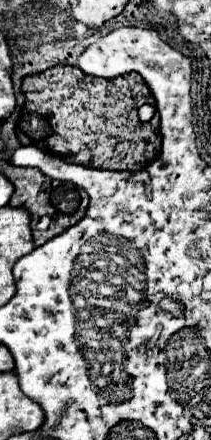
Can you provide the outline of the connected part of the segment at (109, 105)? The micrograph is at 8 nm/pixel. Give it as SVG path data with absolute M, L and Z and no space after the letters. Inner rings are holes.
M56 65L44 73L28 75L22 81L24 93L24 107L30 113L36 113L48 121L50 135L42 141L42 147L54 155L60 155L68 163L90 165L96 169L122 169L122 171L140 171L142 167L150 165L160 153L160 123L152 117L148 123L142 123L136 115L138 107L144 103L154 103L150 89L142 83L138 73L120 75L114 79L90 77L82 73L78 67L72 65Z

